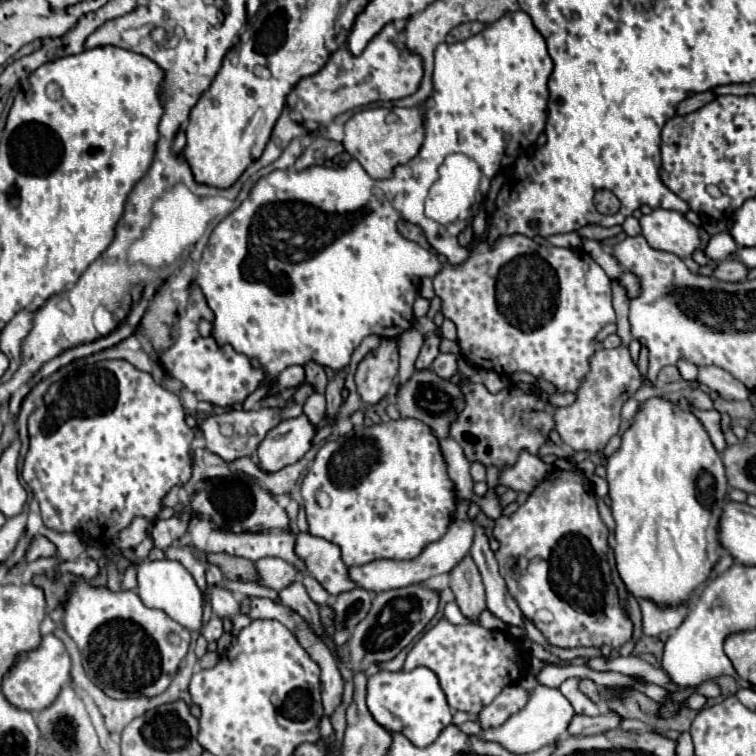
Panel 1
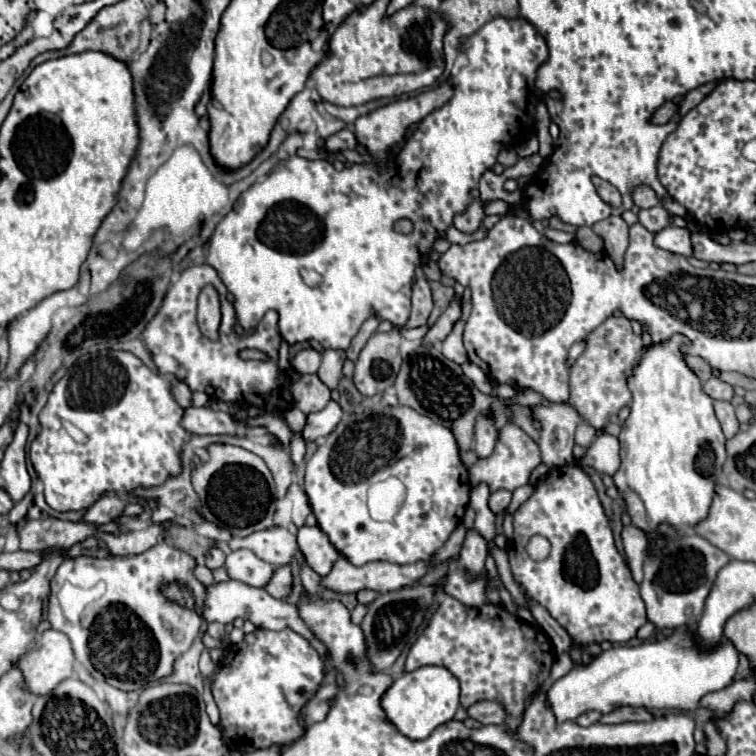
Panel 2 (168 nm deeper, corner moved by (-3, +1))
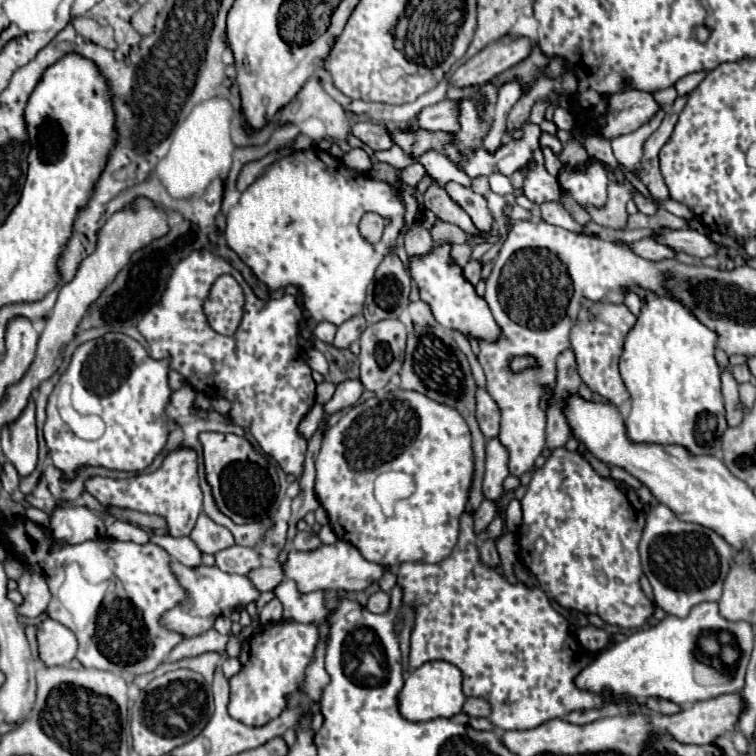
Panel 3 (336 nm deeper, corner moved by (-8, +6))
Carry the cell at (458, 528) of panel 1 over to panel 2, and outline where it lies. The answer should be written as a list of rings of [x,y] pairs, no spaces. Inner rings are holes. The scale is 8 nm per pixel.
[[[339,554],[339,558],[331,566],[329,574],[321,576],[321,588],[329,588],[339,594],[357,594],[359,590],[367,590],[367,588],[371,588],[375,592],[391,592],[391,590],[399,590],[403,586],[413,584],[425,572],[427,572],[427,562],[417,562],[417,564],[407,564],[407,566],[399,566],[399,564],[391,564],[391,562],[369,562],[369,564],[357,568],[345,556]]]

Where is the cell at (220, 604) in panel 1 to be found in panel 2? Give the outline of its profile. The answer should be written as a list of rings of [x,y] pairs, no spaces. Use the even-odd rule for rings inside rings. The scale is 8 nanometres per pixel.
[[[197,562],[195,568],[193,568],[193,576],[201,582],[201,584],[213,584],[213,576],[211,576],[211,570],[203,564],[203,562]]]

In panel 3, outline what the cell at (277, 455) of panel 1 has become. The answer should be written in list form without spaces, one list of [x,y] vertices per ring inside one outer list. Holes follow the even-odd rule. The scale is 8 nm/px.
[[[358,379],[340,383],[340,385],[336,387],[336,393],[332,395],[332,399],[324,403],[324,413],[326,413],[326,415],[334,415],[334,413],[340,411],[340,409],[352,407],[352,405],[358,401],[360,393],[362,393],[362,383],[360,383]]]

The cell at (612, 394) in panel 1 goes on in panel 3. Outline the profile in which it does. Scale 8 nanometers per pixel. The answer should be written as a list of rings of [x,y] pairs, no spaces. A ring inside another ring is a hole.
[[[582,301],[582,311],[576,327],[570,333],[572,349],[576,353],[576,363],[582,381],[590,387],[592,393],[598,393],[606,401],[610,401],[616,407],[622,407],[630,393],[618,373],[618,359],[624,349],[624,337],[628,335],[628,329],[636,325],[636,317],[630,313],[626,305],[612,305],[612,303],[590,303]],[[588,315],[596,315],[596,319],[588,319]]]

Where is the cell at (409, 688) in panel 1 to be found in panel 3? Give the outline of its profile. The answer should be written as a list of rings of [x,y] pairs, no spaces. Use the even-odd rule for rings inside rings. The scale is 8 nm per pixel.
[[[428,661],[422,667],[414,669],[404,681],[402,691],[398,693],[398,711],[404,719],[422,723],[438,717],[452,717],[462,711],[466,695],[462,693],[462,673],[456,665],[448,661]]]

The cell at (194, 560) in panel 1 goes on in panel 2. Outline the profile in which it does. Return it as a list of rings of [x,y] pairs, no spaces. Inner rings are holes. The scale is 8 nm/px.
[[[157,542],[147,552],[141,552],[135,556],[107,556],[107,558],[75,556],[75,558],[65,558],[51,580],[47,620],[49,620],[51,628],[65,632],[69,636],[77,662],[81,662],[89,670],[91,676],[95,672],[97,676],[93,676],[93,678],[99,680],[99,676],[103,676],[107,684],[121,688],[121,690],[145,688],[145,684],[157,682],[163,676],[171,674],[177,654],[185,652],[199,634],[199,628],[201,628],[199,614],[191,608],[185,608],[185,606],[179,606],[177,602],[171,602],[163,594],[165,586],[179,582],[179,584],[191,588],[195,596],[196,608],[201,610],[203,600],[205,600],[205,586],[199,580],[195,580],[195,576],[191,574],[193,566],[195,566],[193,556],[189,556],[187,552],[181,552],[165,542]],[[67,582],[71,584],[71,602],[61,600],[61,588]]]

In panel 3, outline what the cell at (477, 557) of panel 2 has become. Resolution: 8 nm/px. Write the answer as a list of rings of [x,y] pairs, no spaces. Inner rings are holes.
[[[484,499],[482,505],[478,507],[478,511],[474,513],[474,533],[480,535],[490,525],[490,521],[494,519],[494,515],[496,515],[496,503]]]

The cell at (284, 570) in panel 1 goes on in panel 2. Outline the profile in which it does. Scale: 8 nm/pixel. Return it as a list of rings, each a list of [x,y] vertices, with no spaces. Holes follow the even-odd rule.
[[[233,550],[227,554],[225,570],[227,570],[229,578],[233,578],[233,580],[263,588],[269,582],[271,574],[275,572],[275,566],[263,562],[251,550]]]

